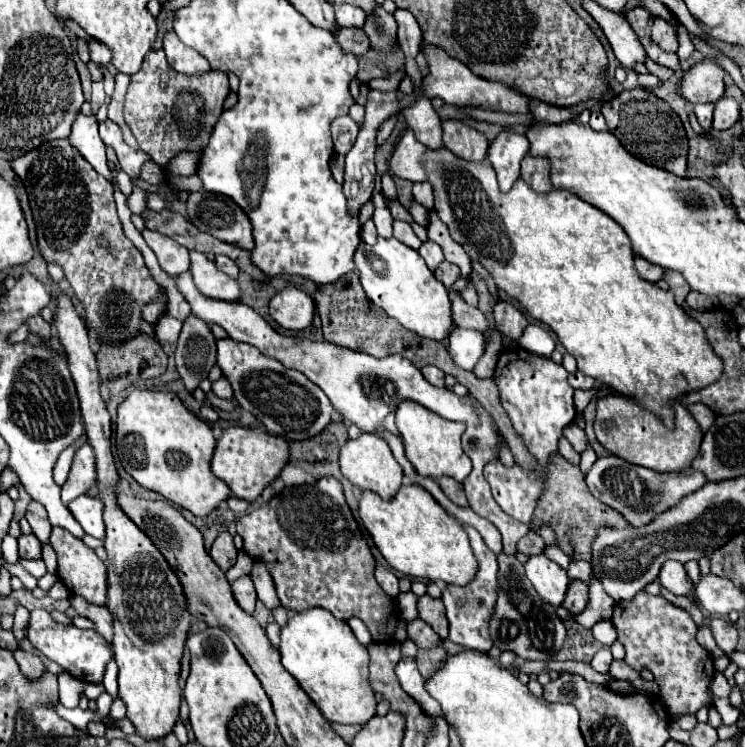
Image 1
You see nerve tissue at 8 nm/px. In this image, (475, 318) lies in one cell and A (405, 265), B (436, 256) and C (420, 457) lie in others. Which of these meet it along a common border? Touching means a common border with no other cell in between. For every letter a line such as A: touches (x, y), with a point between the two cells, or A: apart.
A: touches (451, 313)
B: apart
C: apart

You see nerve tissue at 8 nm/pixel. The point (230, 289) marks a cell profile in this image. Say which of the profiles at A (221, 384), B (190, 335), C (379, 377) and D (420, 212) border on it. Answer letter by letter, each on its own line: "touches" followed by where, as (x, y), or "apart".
A: apart
B: apart
C: touches (208, 295)
D: apart

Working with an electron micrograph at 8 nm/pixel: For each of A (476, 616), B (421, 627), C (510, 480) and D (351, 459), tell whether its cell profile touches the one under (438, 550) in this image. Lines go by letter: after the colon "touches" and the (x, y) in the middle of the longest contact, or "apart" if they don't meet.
A: touches (473, 555)
B: apart
C: apart
D: touches (379, 495)

